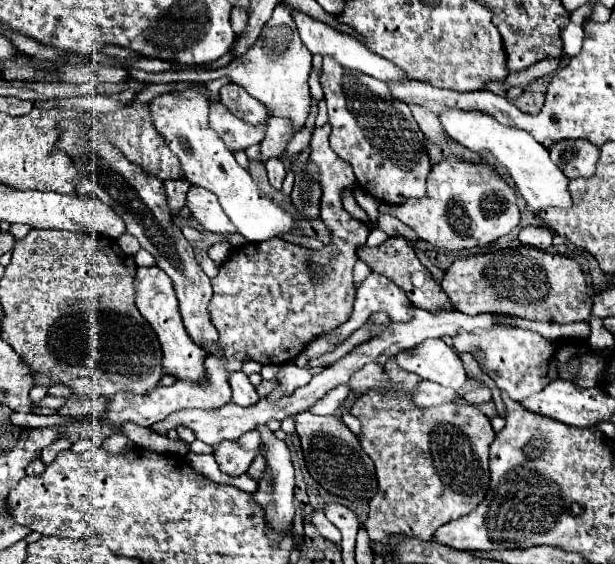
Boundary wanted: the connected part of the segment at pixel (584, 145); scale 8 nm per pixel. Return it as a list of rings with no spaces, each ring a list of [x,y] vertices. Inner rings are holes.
[[[561,140],[549,152],[567,178],[589,178],[595,174],[599,148],[587,140]]]

